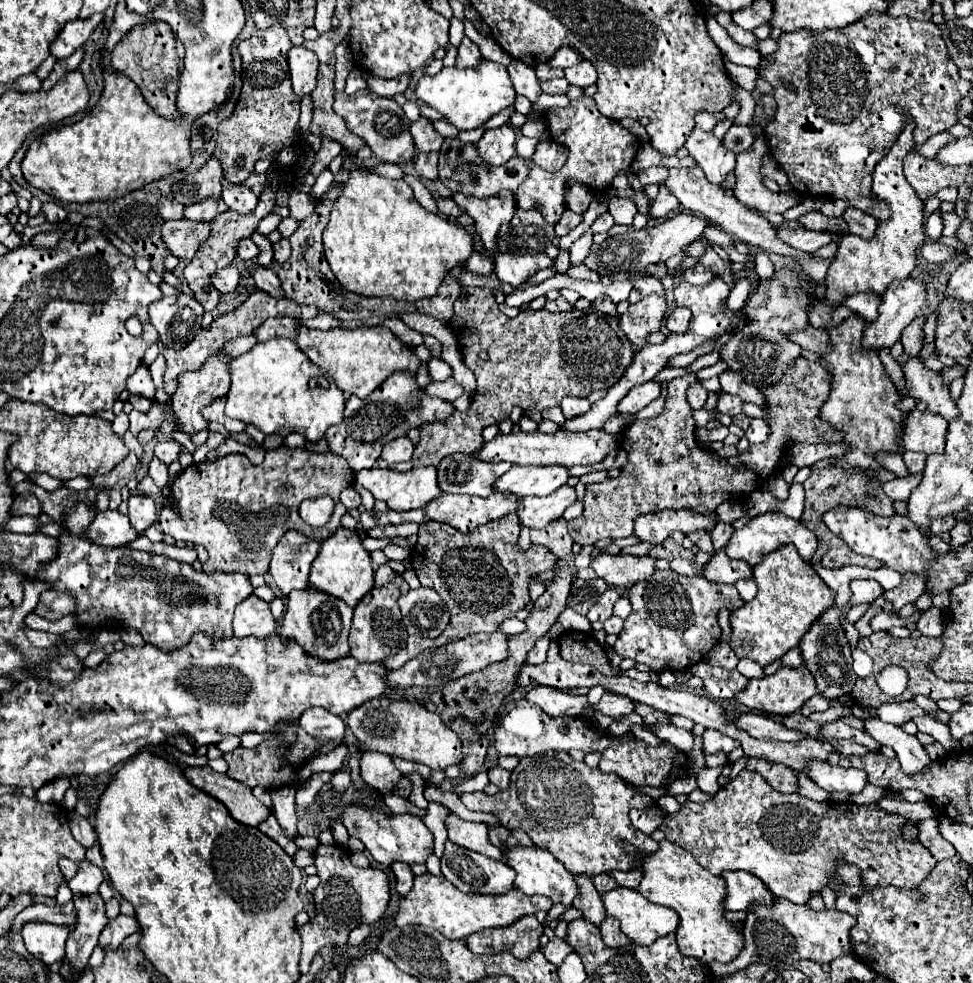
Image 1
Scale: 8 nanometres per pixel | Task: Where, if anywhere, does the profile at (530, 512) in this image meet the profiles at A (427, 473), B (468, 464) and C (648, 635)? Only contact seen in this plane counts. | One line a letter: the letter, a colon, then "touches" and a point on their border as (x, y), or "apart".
A: apart
B: apart
C: apart

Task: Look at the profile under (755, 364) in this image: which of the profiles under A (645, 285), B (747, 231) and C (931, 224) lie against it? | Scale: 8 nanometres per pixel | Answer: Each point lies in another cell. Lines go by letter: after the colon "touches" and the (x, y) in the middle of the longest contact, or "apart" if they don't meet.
A: apart
B: touches (808, 277)
C: apart

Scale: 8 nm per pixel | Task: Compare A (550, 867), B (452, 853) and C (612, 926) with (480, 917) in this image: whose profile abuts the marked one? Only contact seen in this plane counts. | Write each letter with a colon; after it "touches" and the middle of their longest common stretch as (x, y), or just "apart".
A: touches (534, 893)
B: touches (473, 892)
C: apart

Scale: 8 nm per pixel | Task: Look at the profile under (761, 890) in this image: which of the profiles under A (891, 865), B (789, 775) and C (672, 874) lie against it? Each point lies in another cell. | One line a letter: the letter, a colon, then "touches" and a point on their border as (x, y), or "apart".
A: touches (754, 876)
B: apart
C: touches (726, 892)

